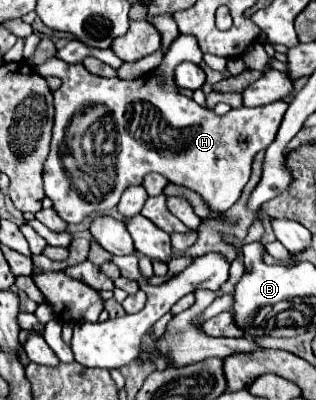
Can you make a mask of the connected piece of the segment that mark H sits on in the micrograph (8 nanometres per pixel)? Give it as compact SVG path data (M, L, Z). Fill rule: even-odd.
M179 35L169 47L159 65L159 71L165 75L163 85L159 85L153 73L135 81L123 81L119 77L105 79L91 75L81 63L67 65L53 57L37 67L37 73L51 73L63 81L53 93L55 125L43 181L45 195L53 201L53 209L65 223L81 223L89 213L117 207L127 185L141 185L143 177L151 171L165 175L175 185L197 191L213 211L227 211L237 203L249 181L253 157L273 143L287 103L275 101L263 107L239 107L227 115L215 115L211 109L177 93L173 69L183 61L203 61L203 53L193 35ZM93 107L99 113L91 115L89 109ZM97 123L105 123L101 127L105 135L99 141L95 141ZM95 163L103 175L95 175Z

